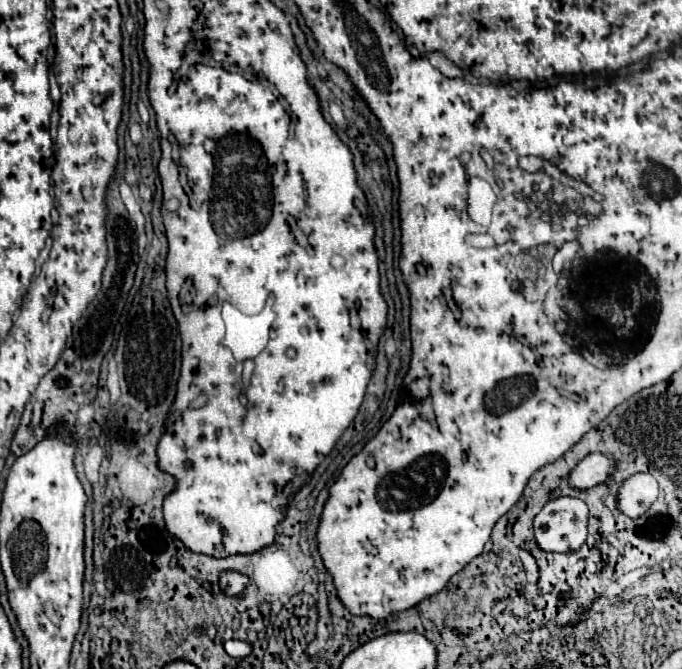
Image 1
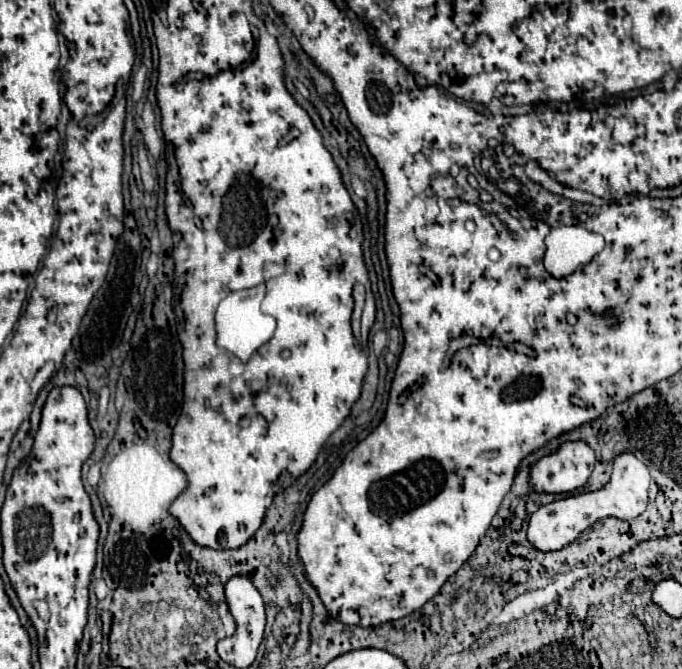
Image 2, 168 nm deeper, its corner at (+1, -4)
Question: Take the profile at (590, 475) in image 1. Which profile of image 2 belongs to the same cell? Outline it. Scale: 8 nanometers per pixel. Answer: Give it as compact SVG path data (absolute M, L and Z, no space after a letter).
M564 442L556 452L542 456L530 466L530 486L546 494L578 490L592 474L594 462L594 452L588 450L586 442Z

